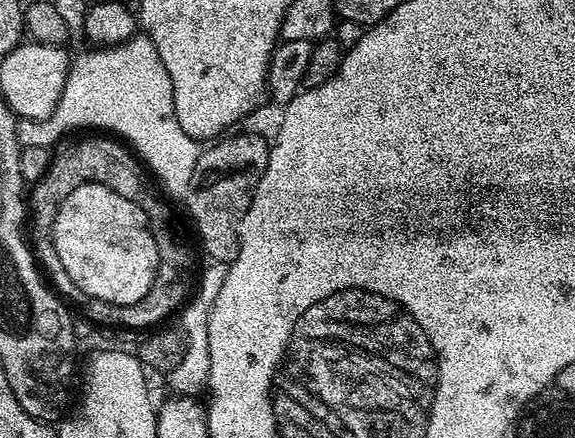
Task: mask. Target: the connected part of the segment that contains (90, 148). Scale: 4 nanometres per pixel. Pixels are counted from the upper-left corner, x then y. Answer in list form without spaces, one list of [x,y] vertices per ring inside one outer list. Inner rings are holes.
[[[108,136],[99,137],[72,142],[59,153],[56,152],[44,178],[35,184],[39,188],[46,188],[46,192],[42,192],[42,196],[46,196],[46,204],[28,204],[28,236],[35,259],[46,273],[49,283],[60,296],[68,300],[73,297],[80,297],[82,292],[72,282],[72,278],[68,277],[68,272],[63,267],[59,268],[58,266],[60,256],[56,254],[53,242],[56,216],[50,216],[50,212],[54,212],[54,204],[62,204],[62,198],[70,194],[76,186],[88,184],[90,176],[98,176],[99,184],[102,184],[102,176],[106,176],[106,164],[110,164],[110,156],[106,156],[106,152],[110,152],[112,138]],[[78,152],[82,152],[82,156],[78,156]]]

